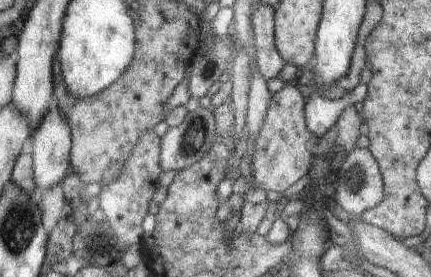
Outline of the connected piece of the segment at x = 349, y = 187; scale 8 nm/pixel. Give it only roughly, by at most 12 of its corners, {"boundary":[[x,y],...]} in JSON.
{"boundary":[[355,148],[337,171],[336,202],[353,215],[385,199],[381,166]]}

